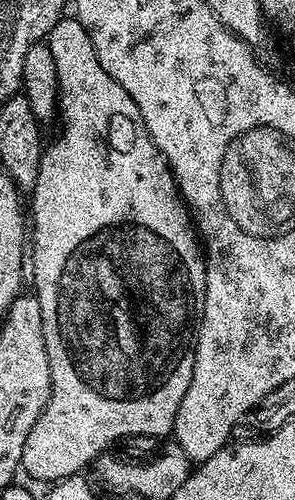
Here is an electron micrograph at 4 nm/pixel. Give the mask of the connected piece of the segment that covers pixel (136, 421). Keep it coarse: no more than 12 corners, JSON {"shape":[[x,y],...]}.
{"shape":[[74,16],[30,191],[52,391],[20,465],[172,434],[205,259]]}

